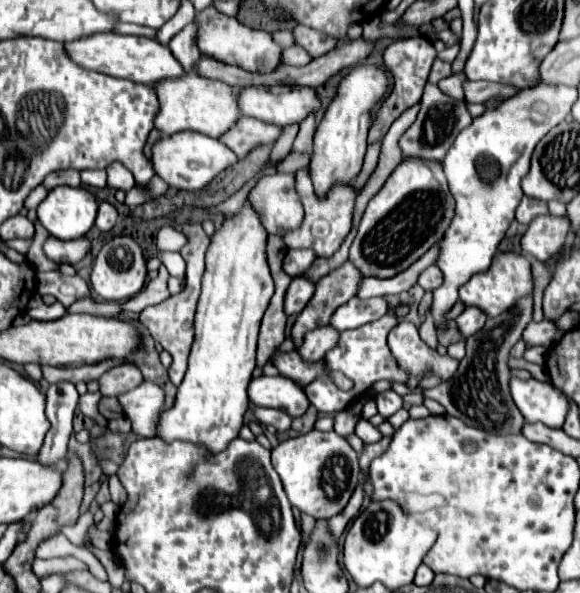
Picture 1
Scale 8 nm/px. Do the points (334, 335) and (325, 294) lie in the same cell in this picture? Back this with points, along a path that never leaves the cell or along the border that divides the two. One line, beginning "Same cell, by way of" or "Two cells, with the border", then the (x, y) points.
Two cells, with the border (298, 350), (303, 345), (306, 333), (309, 333), (314, 329), (319, 329), (320, 327), (325, 327), (326, 325), (330, 324)

